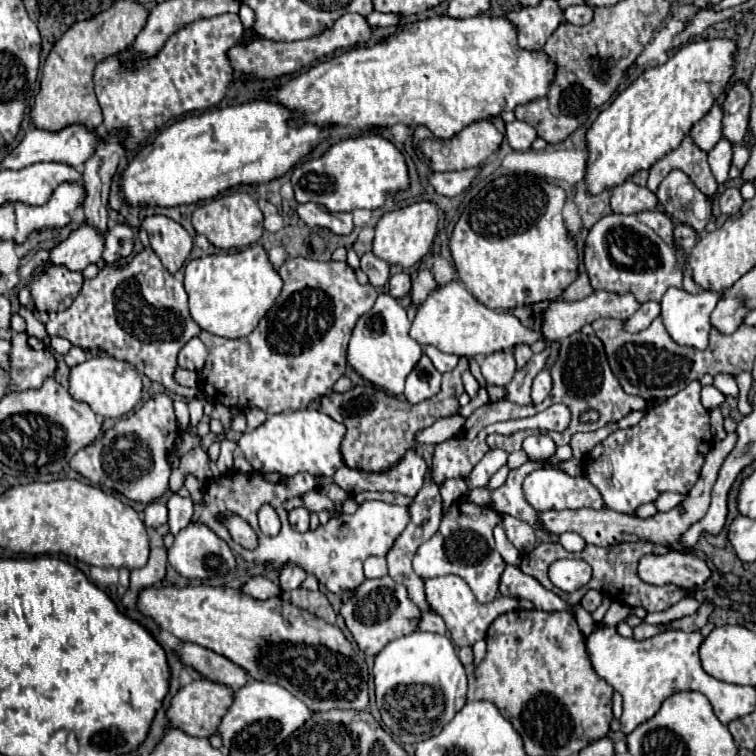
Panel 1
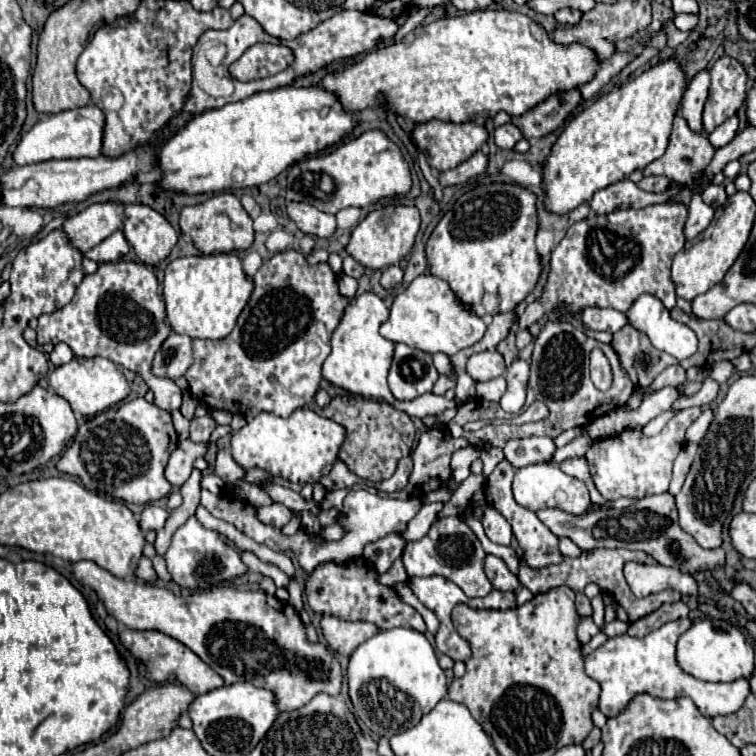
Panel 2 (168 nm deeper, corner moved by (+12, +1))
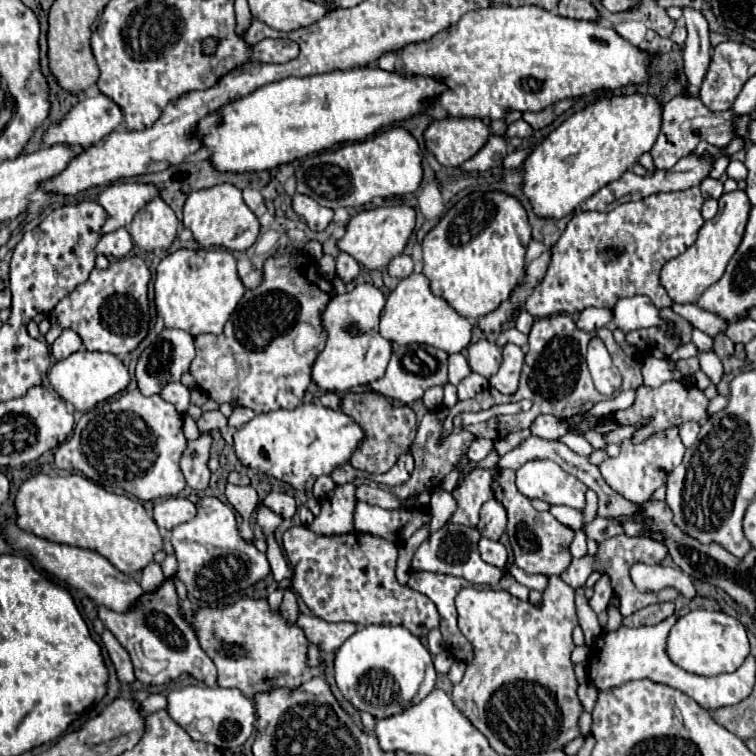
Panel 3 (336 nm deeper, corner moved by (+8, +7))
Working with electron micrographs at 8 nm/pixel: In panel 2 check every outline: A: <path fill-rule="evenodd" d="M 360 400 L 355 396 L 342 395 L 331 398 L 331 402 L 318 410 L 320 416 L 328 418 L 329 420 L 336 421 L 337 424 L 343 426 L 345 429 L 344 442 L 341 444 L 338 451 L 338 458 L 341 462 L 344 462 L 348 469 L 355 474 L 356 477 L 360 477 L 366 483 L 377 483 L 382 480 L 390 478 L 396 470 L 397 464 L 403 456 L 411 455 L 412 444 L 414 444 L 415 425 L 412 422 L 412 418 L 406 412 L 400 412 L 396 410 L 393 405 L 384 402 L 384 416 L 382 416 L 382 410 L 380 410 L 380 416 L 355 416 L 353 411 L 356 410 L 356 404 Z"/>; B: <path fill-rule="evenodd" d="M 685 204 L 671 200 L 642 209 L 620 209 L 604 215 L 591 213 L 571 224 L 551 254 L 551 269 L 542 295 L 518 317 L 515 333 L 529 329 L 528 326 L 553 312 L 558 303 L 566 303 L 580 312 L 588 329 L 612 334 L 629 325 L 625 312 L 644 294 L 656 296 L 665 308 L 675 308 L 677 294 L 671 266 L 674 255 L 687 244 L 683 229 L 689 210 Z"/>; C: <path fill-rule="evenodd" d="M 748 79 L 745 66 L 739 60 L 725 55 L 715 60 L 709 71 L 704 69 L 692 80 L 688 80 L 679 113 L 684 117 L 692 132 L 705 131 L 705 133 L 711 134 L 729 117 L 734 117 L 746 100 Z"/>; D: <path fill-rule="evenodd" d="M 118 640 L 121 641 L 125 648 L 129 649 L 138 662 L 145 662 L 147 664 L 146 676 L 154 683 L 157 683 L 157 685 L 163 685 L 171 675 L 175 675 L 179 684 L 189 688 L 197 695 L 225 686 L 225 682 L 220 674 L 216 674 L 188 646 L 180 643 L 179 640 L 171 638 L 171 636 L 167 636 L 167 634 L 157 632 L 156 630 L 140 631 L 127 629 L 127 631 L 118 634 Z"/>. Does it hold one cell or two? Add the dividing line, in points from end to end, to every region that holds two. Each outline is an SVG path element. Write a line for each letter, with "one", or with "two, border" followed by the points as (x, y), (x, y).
A: one
B: two, border (580, 312), (585, 307), (595, 305), (598, 307), (613, 307), (624, 313)
C: two, border (709, 71), (710, 82), (702, 113), (703, 130)
D: one

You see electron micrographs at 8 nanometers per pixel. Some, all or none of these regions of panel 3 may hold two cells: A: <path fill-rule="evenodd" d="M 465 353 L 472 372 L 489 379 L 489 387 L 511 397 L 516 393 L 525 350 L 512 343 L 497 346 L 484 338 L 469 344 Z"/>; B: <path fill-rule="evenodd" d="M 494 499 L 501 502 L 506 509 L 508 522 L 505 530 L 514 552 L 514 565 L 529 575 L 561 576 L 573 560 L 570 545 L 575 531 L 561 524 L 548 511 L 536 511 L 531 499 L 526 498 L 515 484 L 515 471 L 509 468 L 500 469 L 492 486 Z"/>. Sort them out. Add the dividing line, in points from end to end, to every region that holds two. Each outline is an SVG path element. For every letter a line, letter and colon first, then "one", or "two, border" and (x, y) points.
A: two, border (501, 347), (500, 365), (495, 373), (488, 378)
B: one

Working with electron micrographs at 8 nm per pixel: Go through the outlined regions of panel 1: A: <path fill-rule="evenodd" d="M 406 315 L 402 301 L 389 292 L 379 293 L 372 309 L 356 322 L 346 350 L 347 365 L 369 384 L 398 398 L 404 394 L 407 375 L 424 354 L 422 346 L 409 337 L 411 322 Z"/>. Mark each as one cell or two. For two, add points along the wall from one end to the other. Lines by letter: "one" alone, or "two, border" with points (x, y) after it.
A: one

